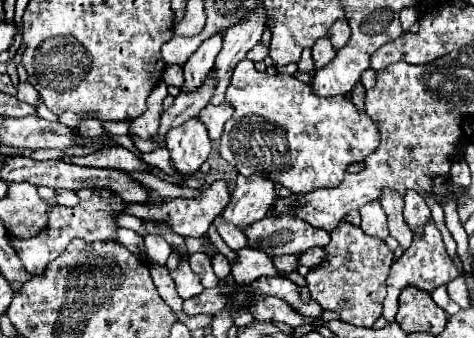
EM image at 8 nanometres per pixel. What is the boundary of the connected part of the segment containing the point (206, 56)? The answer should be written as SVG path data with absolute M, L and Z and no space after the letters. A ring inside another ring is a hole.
M214 34L212 38L204 40L202 46L188 58L188 62L182 66L184 68L184 84L182 84L182 92L194 92L194 88L198 88L198 84L202 84L202 80L206 80L206 76L212 72L214 68L214 60L218 56L222 48L222 34Z

